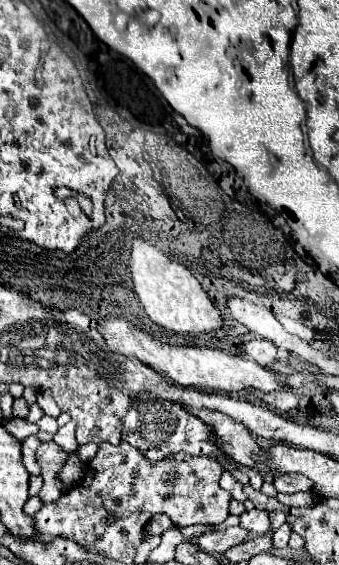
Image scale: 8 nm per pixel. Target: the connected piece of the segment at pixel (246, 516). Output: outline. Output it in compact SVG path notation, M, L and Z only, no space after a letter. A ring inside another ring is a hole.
M261 509L245 511L241 515L241 527L245 527L247 531L251 531L253 535L265 535L271 529L269 513L267 511L261 511Z

